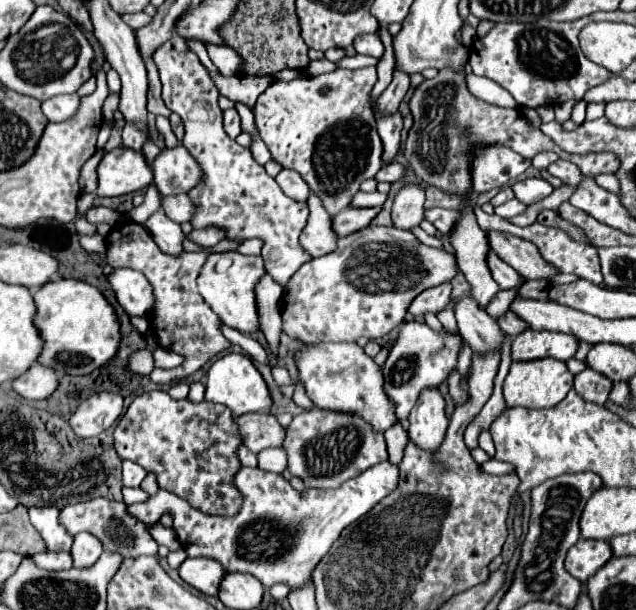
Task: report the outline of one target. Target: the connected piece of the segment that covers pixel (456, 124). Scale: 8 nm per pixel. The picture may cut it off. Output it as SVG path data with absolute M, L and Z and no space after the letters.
M443 69L435 79L427 79L423 85L419 85L411 97L411 111L415 123L409 131L403 155L407 157L409 167L423 183L429 183L449 193L465 195L471 191L469 149L491 143L503 143L515 153L521 153L529 159L533 159L541 151L555 151L561 159L575 163L583 171L583 175L593 179L601 173L615 175L619 171L619 161L615 161L615 153L567 153L559 149L541 129L535 129L527 119L523 119L525 115L521 115L519 109L505 109L479 101L467 89L463 71Z

